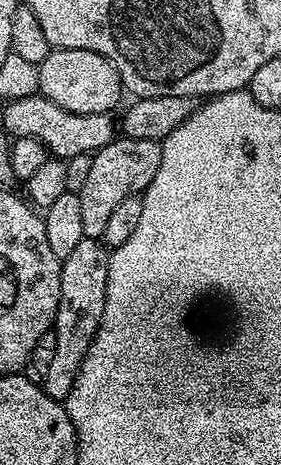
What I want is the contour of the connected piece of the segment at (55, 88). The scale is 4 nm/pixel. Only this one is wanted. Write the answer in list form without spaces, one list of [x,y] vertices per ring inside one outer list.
[[[55,48],[49,51],[47,58],[37,65],[37,86],[40,95],[46,96],[55,106],[63,110],[71,110],[71,114],[112,113],[113,107],[123,97],[123,85],[115,66],[107,58],[95,54],[91,50],[75,50],[74,48]]]

